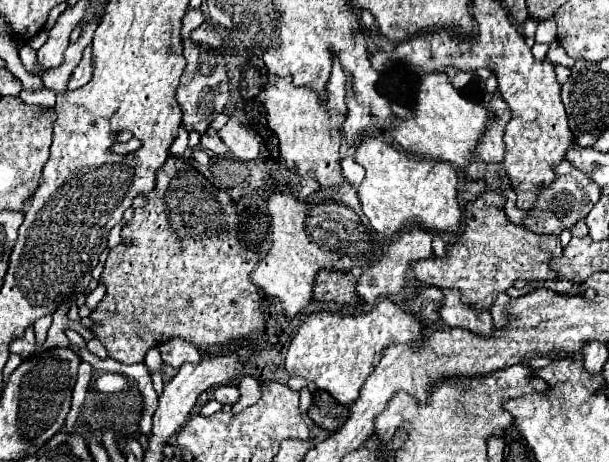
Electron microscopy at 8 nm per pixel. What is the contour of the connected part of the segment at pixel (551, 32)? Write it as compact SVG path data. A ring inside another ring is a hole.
M554 18L540 21L535 33L535 42L551 44L557 39L557 26Z

